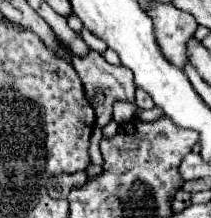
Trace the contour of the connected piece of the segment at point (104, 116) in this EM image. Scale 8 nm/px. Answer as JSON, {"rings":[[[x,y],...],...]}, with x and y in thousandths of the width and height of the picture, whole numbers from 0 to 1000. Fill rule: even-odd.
{"rings":[[[427,229],[408,257],[351,257],[332,239],[341,303],[398,385],[398,440],[427,459],[450,509],[455,573],[493,583],[531,550],[531,495],[550,459],[597,459],[635,440],[645,385],[635,339],[597,303],[512,294],[483,248]],[[460,413],[502,413],[498,463],[450,472]]]}

